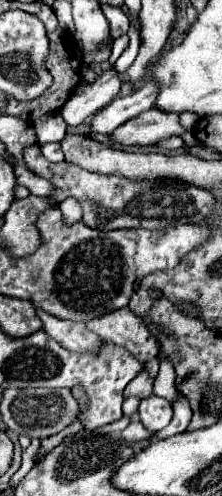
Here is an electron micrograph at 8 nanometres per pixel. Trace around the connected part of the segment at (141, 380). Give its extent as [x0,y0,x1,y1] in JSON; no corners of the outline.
[124,368,154,398]

